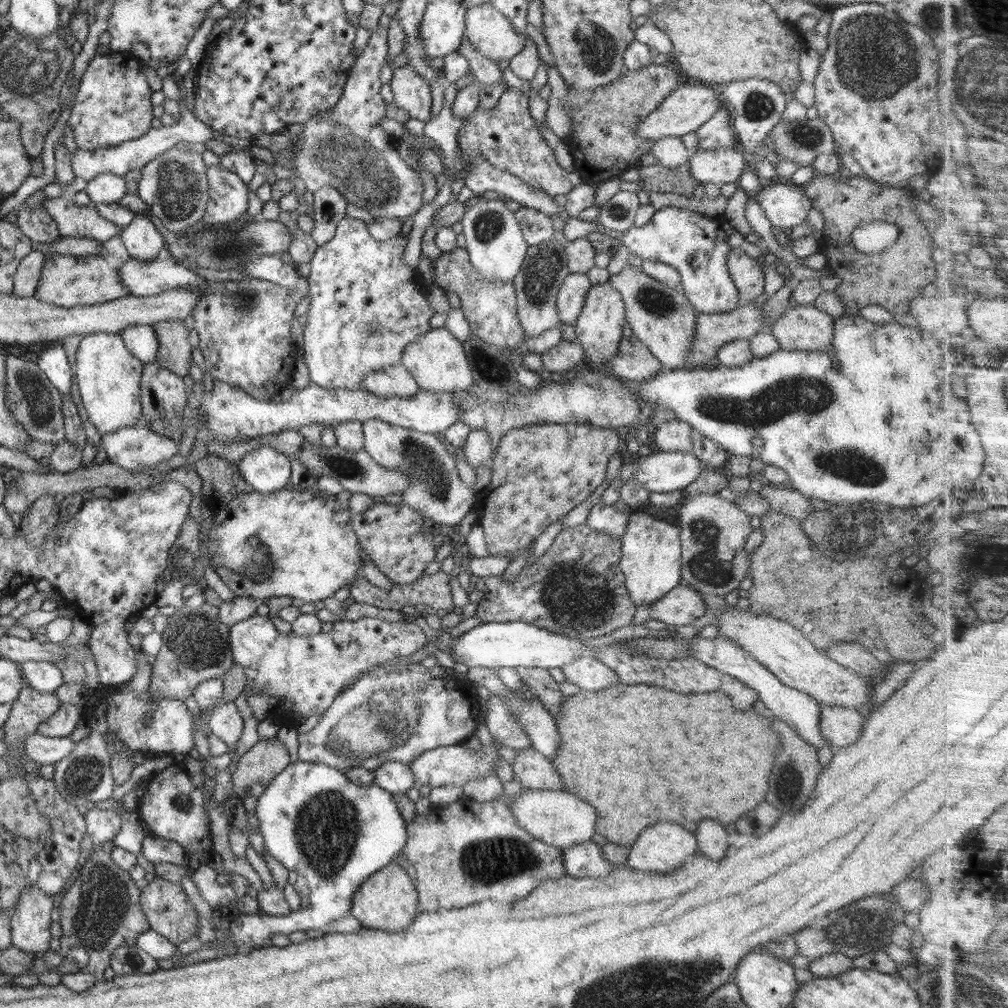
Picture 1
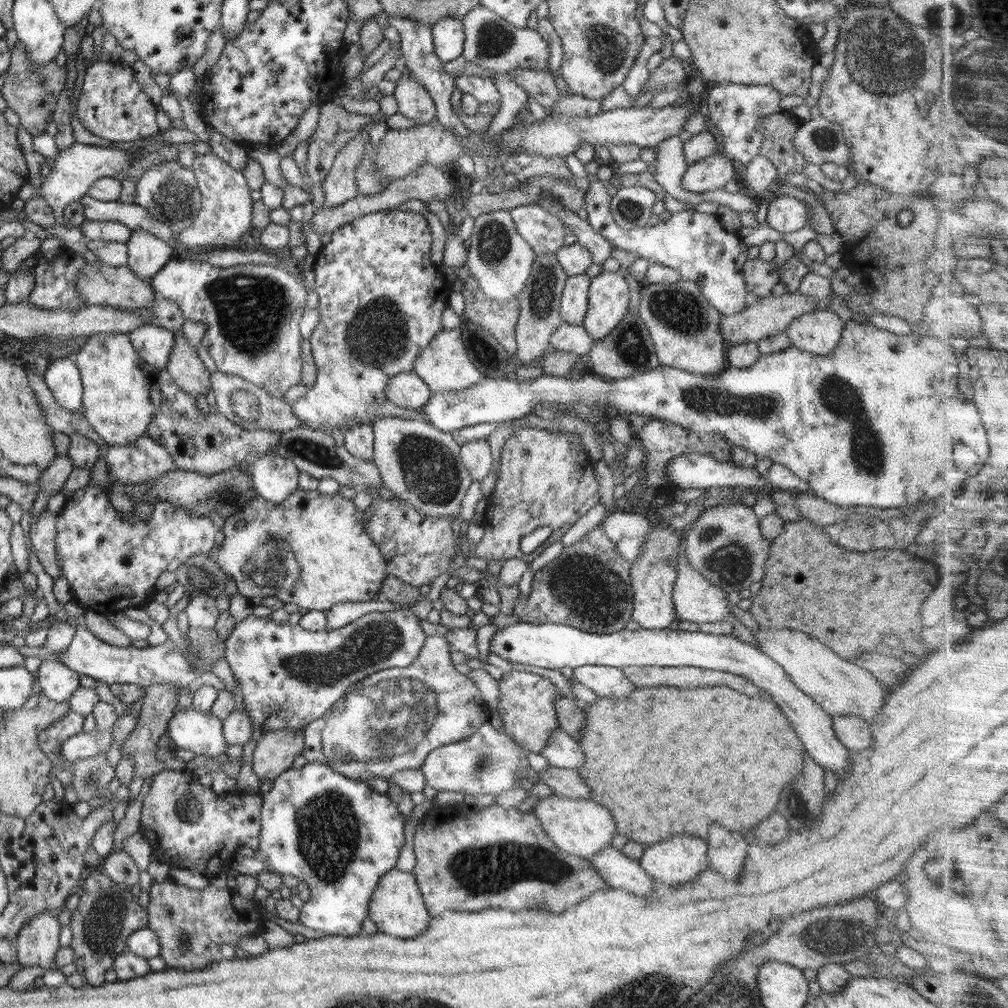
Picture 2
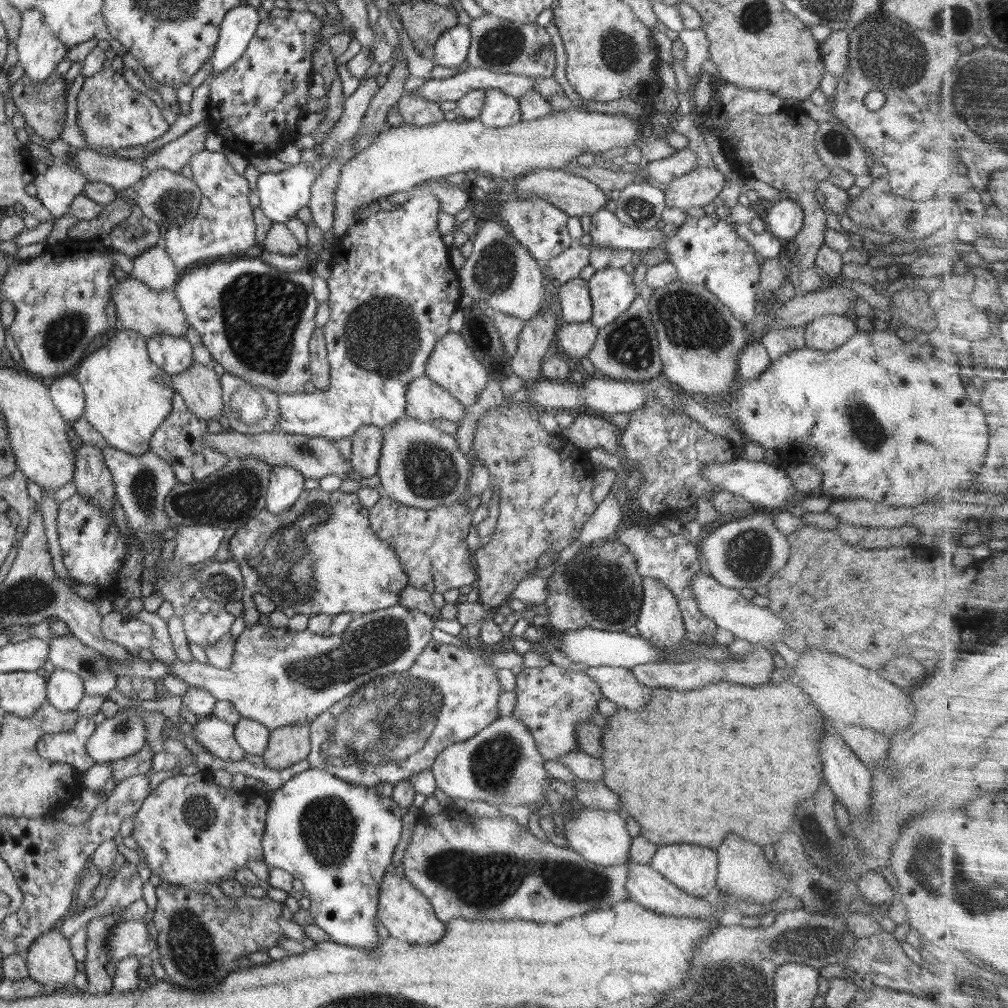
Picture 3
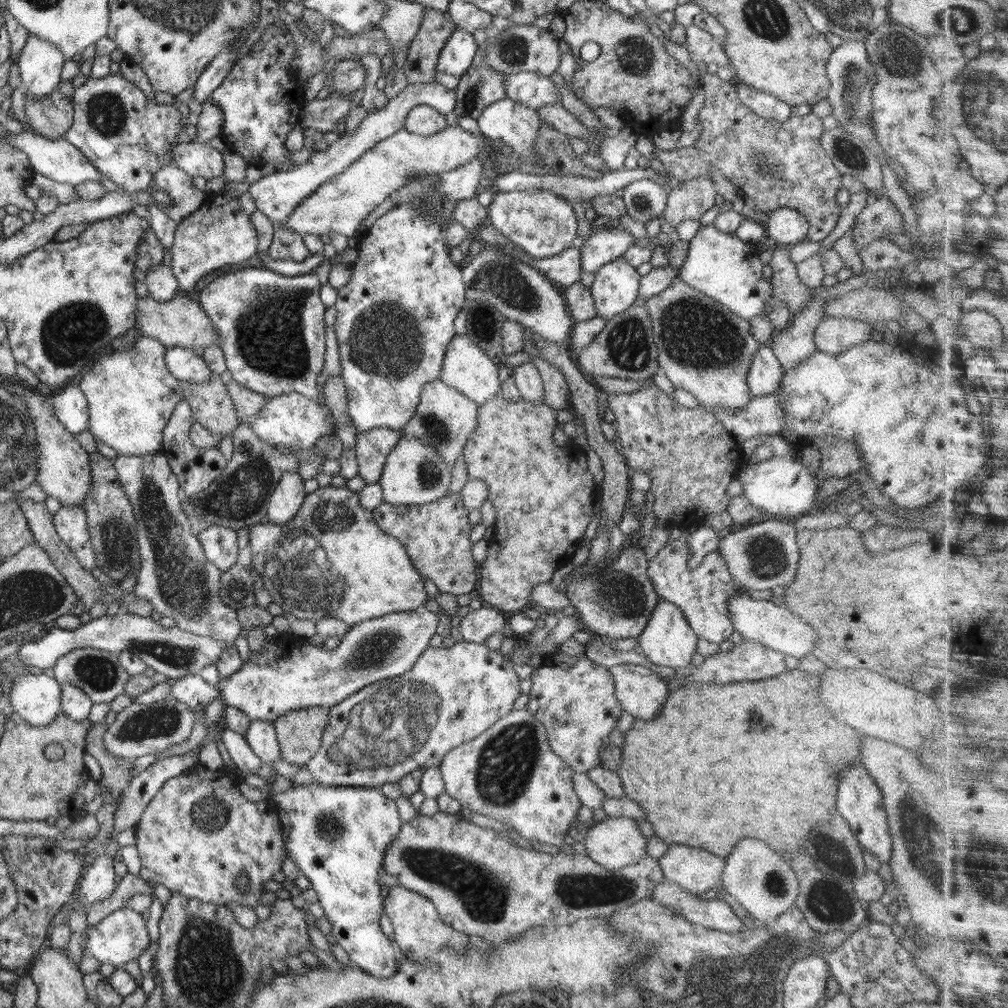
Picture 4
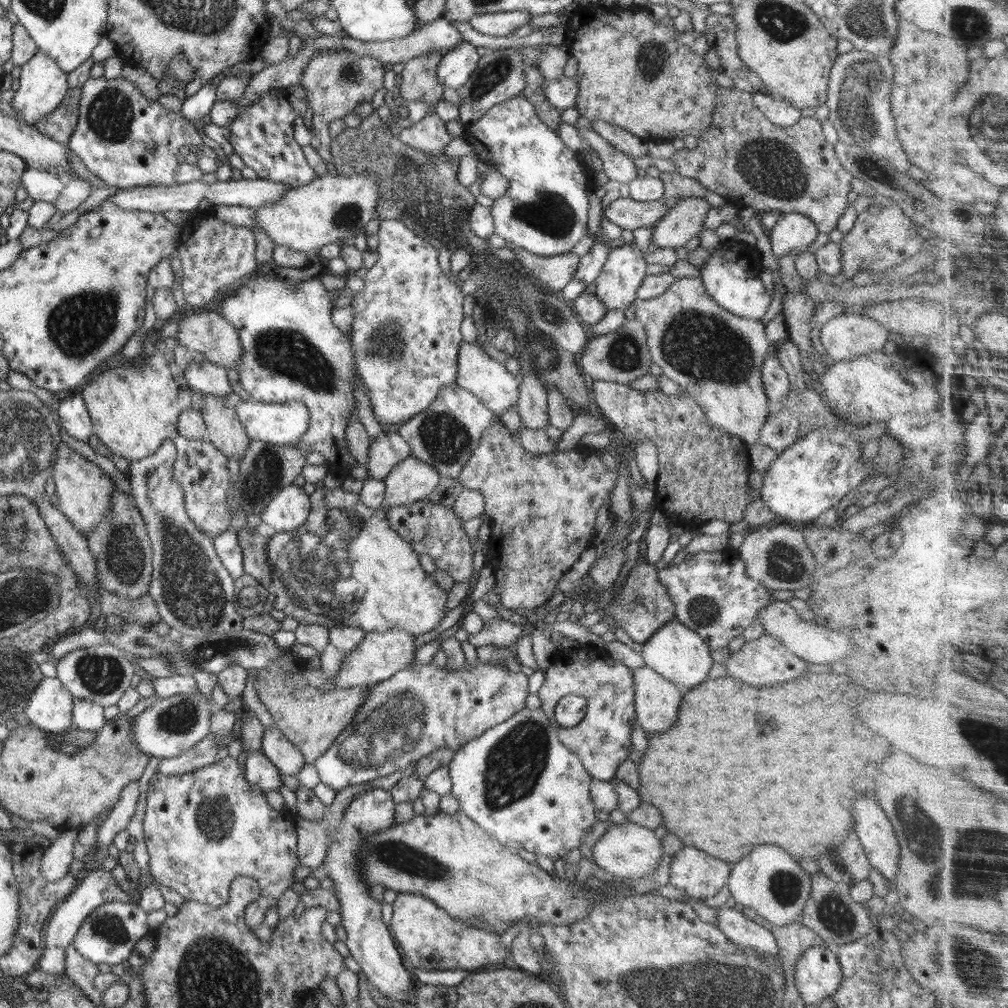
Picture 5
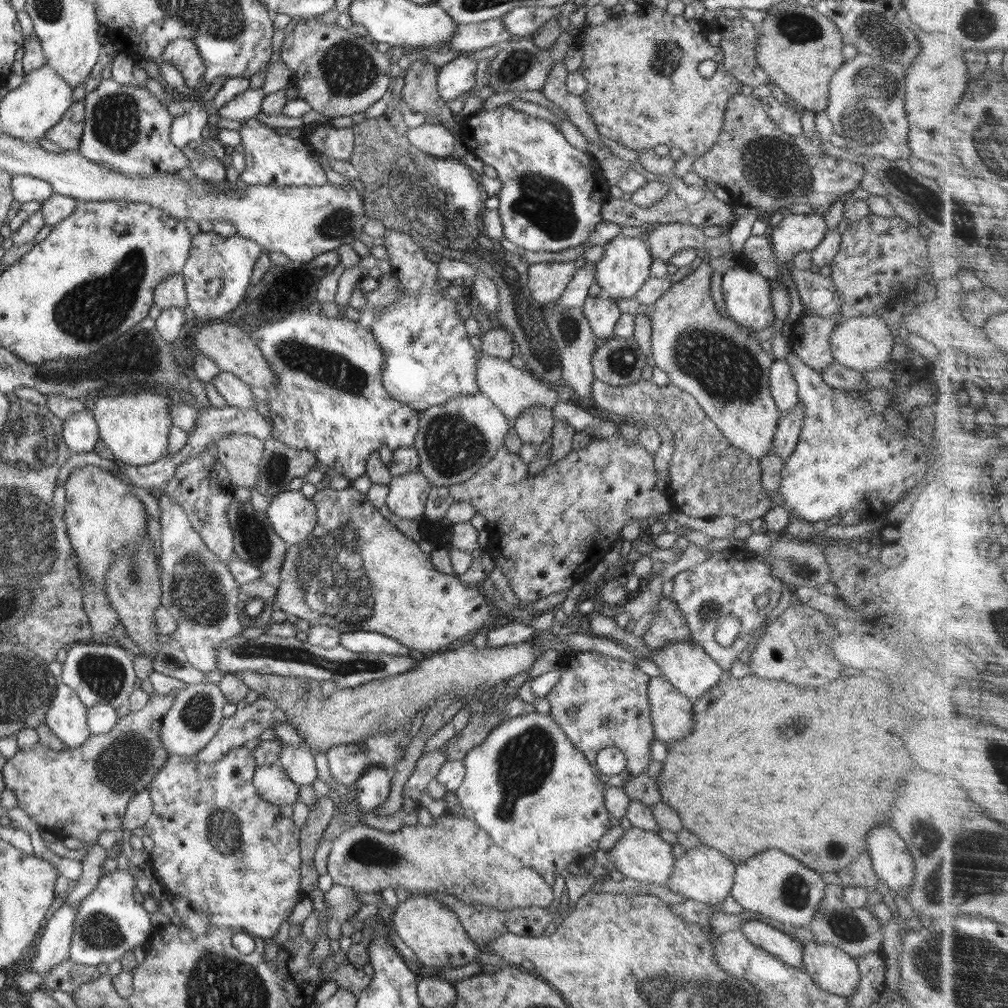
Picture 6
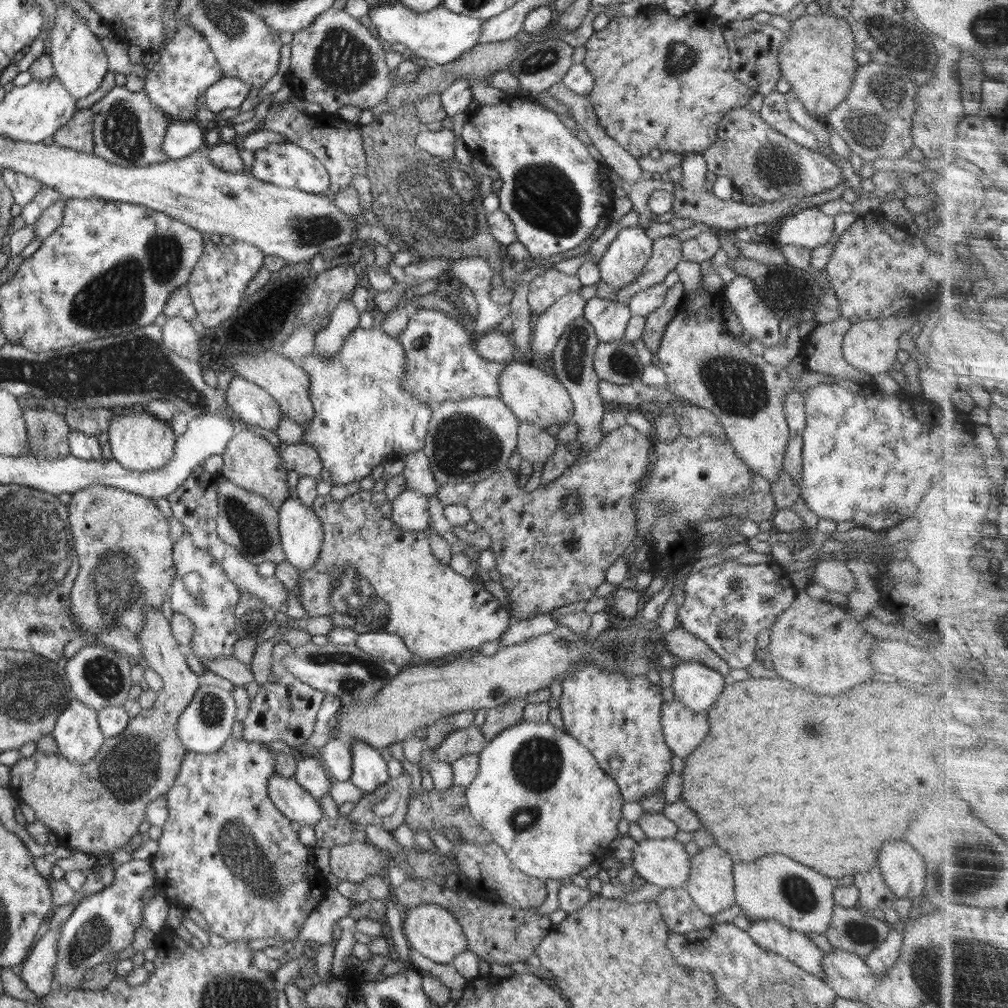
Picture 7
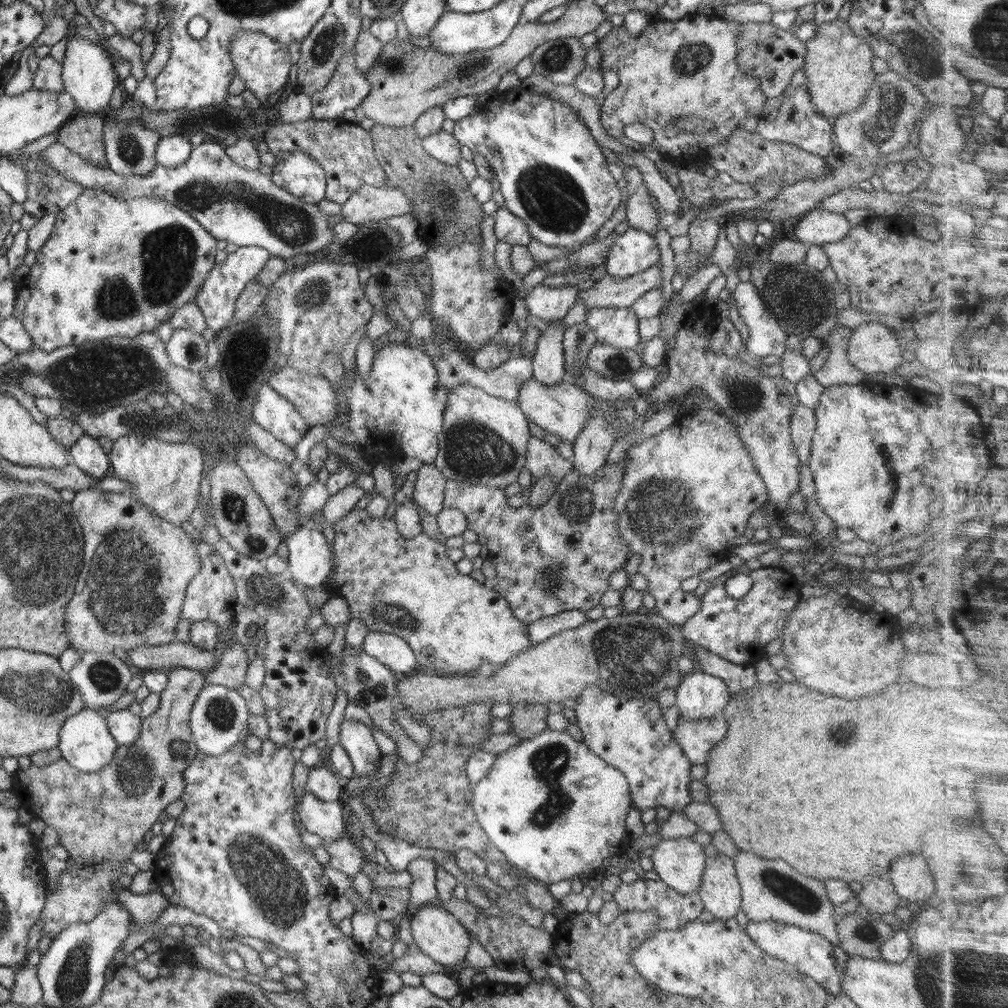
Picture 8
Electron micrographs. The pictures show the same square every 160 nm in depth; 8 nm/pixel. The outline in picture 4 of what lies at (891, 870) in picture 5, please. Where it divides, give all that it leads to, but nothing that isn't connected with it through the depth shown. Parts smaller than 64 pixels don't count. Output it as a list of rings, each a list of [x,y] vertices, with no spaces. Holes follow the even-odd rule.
[[[854,764],[854,766],[846,768],[844,772],[840,772],[836,806],[862,848],[875,854],[882,864],[890,864],[893,843],[892,836],[888,832],[886,812],[882,808],[882,794],[880,794],[880,788],[874,784],[874,780],[866,774],[866,770],[860,764]]]

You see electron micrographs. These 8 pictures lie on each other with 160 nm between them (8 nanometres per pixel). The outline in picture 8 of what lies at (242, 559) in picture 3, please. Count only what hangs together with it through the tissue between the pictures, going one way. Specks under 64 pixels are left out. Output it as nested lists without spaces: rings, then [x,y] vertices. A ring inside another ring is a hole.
[[[354,508],[352,512],[348,512],[346,516],[343,516],[333,526],[334,529],[334,546],[331,550],[334,550],[332,563],[332,570],[325,578],[324,586],[331,584],[330,592],[345,598],[348,603],[350,618],[359,618],[366,624],[368,630],[372,633],[391,633],[395,636],[400,636],[406,643],[410,645],[413,650],[415,659],[419,664],[420,669],[423,667],[437,670],[438,672],[451,673],[456,675],[468,675],[474,674],[478,671],[480,666],[483,666],[485,660],[491,662],[494,668],[498,668],[501,664],[504,664],[512,656],[517,655],[519,652],[526,652],[532,645],[530,639],[528,639],[527,624],[520,622],[510,610],[508,601],[499,593],[496,592],[489,584],[481,584],[480,582],[472,579],[470,575],[458,572],[455,567],[455,562],[451,561],[447,555],[447,546],[444,543],[440,543],[437,539],[432,539],[425,535],[423,532],[413,536],[412,538],[403,537],[397,531],[397,524],[391,518],[373,517],[364,510],[358,510]]]

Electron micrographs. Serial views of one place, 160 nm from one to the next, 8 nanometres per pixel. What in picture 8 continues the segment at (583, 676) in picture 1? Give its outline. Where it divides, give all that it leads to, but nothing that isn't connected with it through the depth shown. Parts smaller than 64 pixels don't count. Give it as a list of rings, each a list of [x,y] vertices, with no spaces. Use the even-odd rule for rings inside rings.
[[[723,713],[702,720],[684,719],[680,716],[673,731],[682,752],[693,764],[704,764],[707,754],[726,733],[727,724]]]

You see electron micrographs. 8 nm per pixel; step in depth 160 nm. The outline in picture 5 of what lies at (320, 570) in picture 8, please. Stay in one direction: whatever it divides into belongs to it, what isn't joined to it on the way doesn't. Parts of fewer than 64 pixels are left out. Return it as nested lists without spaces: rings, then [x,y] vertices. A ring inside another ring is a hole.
[[[288,485],[260,512],[264,524],[276,532],[288,532],[305,523],[310,514],[309,495],[297,485]]]

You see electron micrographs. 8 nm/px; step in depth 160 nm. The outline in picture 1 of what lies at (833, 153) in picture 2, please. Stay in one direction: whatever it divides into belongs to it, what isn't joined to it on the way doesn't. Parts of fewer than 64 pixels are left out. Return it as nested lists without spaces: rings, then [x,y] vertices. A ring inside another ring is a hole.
[[[818,116],[794,122],[782,118],[767,136],[773,138],[775,152],[781,160],[792,161],[802,167],[812,165],[820,154],[838,152],[830,128]]]

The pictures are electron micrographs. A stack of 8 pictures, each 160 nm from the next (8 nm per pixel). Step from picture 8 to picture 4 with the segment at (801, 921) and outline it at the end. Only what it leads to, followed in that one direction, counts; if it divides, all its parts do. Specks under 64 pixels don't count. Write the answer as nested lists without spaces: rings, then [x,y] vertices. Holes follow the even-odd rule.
[[[740,840],[734,846],[734,852],[730,852],[724,860],[723,888],[754,920],[773,925],[780,915],[795,906],[799,894],[796,873],[790,869],[782,854],[776,854],[762,840]]]

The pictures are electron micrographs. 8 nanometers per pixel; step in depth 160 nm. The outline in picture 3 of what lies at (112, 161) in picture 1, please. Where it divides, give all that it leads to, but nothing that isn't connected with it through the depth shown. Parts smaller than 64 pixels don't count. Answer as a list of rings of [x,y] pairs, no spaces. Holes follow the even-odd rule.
[[[36,134],[31,135],[29,140],[44,146],[52,157],[56,158],[54,166],[50,166],[44,174],[35,173],[31,179],[37,188],[37,199],[53,217],[61,217],[69,212],[74,197],[83,194],[83,188],[88,180],[80,169],[74,168],[68,162],[73,146],[66,141],[60,137],[56,140],[44,140]]]

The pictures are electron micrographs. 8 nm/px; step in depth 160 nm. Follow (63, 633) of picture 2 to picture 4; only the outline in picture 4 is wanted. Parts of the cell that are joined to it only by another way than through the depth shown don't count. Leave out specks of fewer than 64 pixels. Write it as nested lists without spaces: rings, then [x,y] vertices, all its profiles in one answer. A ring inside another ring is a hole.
[[[92,647],[77,648],[58,657],[53,666],[54,678],[60,686],[65,684],[77,686],[93,703],[109,703],[116,696],[124,693],[125,682],[130,676],[119,662],[116,653]]]

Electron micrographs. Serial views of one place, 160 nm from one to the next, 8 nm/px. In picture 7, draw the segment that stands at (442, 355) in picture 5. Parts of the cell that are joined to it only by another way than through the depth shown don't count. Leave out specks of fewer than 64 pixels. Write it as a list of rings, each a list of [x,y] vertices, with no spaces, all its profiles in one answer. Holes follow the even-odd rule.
[[[411,309],[406,328],[395,339],[404,347],[408,361],[402,385],[420,401],[436,406],[448,400],[500,396],[498,378],[508,364],[494,363],[478,356],[470,344],[469,334],[454,317],[435,309]]]

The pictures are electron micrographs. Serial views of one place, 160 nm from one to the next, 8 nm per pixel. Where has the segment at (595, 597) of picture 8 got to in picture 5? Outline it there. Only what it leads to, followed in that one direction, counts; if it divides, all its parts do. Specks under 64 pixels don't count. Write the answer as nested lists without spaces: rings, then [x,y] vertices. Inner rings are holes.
[[[497,415],[497,418],[484,432],[457,479],[463,489],[476,490],[484,498],[485,513],[490,516],[492,532],[488,541],[491,548],[488,564],[493,569],[493,589],[498,593],[502,606],[511,610],[537,609],[557,591],[558,581],[580,558],[582,551],[594,546],[596,512],[603,504],[610,502],[618,469],[608,469],[596,448],[580,444],[571,450],[546,454],[526,452],[518,435],[512,434],[502,424],[500,416]]]

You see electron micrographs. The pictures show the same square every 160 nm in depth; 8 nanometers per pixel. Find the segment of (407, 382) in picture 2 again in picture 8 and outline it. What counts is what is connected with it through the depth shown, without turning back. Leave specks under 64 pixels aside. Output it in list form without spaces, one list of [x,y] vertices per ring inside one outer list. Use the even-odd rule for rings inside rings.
[[[461,385],[449,391],[444,426],[433,465],[447,480],[504,489],[516,481],[526,464],[530,430],[517,402],[490,396],[480,388]]]

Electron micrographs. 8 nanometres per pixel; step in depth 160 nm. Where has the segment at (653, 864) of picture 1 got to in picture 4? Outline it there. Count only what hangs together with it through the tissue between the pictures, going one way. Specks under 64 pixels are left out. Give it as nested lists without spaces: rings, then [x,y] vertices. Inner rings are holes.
[[[674,844],[658,859],[658,865],[667,880],[699,896],[722,883],[725,860],[700,848]]]

